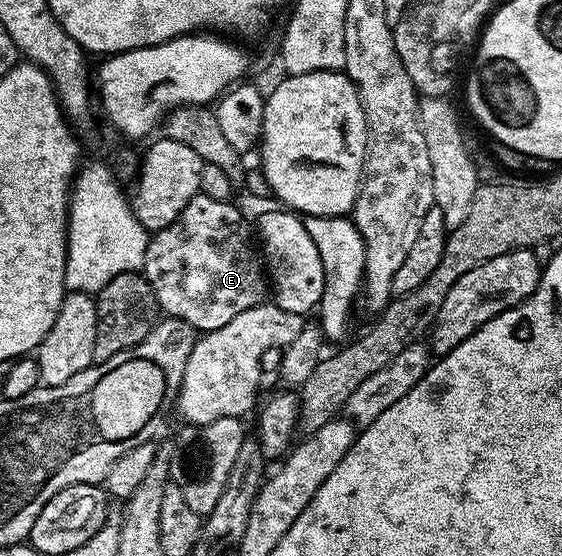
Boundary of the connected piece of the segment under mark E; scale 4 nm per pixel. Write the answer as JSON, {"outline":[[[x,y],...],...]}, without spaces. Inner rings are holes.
{"outline":[[[203,194],[195,196],[186,206],[186,210],[182,210],[182,214],[178,214],[178,218],[170,222],[170,226],[151,233],[146,246],[142,275],[153,288],[159,311],[164,316],[190,322],[190,326],[194,326],[200,334],[226,326],[226,322],[238,318],[242,310],[250,310],[266,300],[266,272],[254,247],[253,233],[252,236],[248,233],[244,216],[234,205],[235,203],[215,200]]]}

